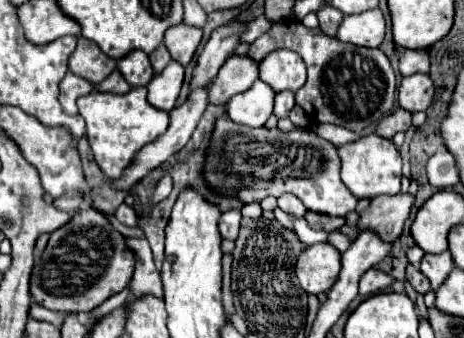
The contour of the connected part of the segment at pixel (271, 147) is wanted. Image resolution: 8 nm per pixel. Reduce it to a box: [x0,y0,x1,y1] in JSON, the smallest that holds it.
[201,114,357,216]

